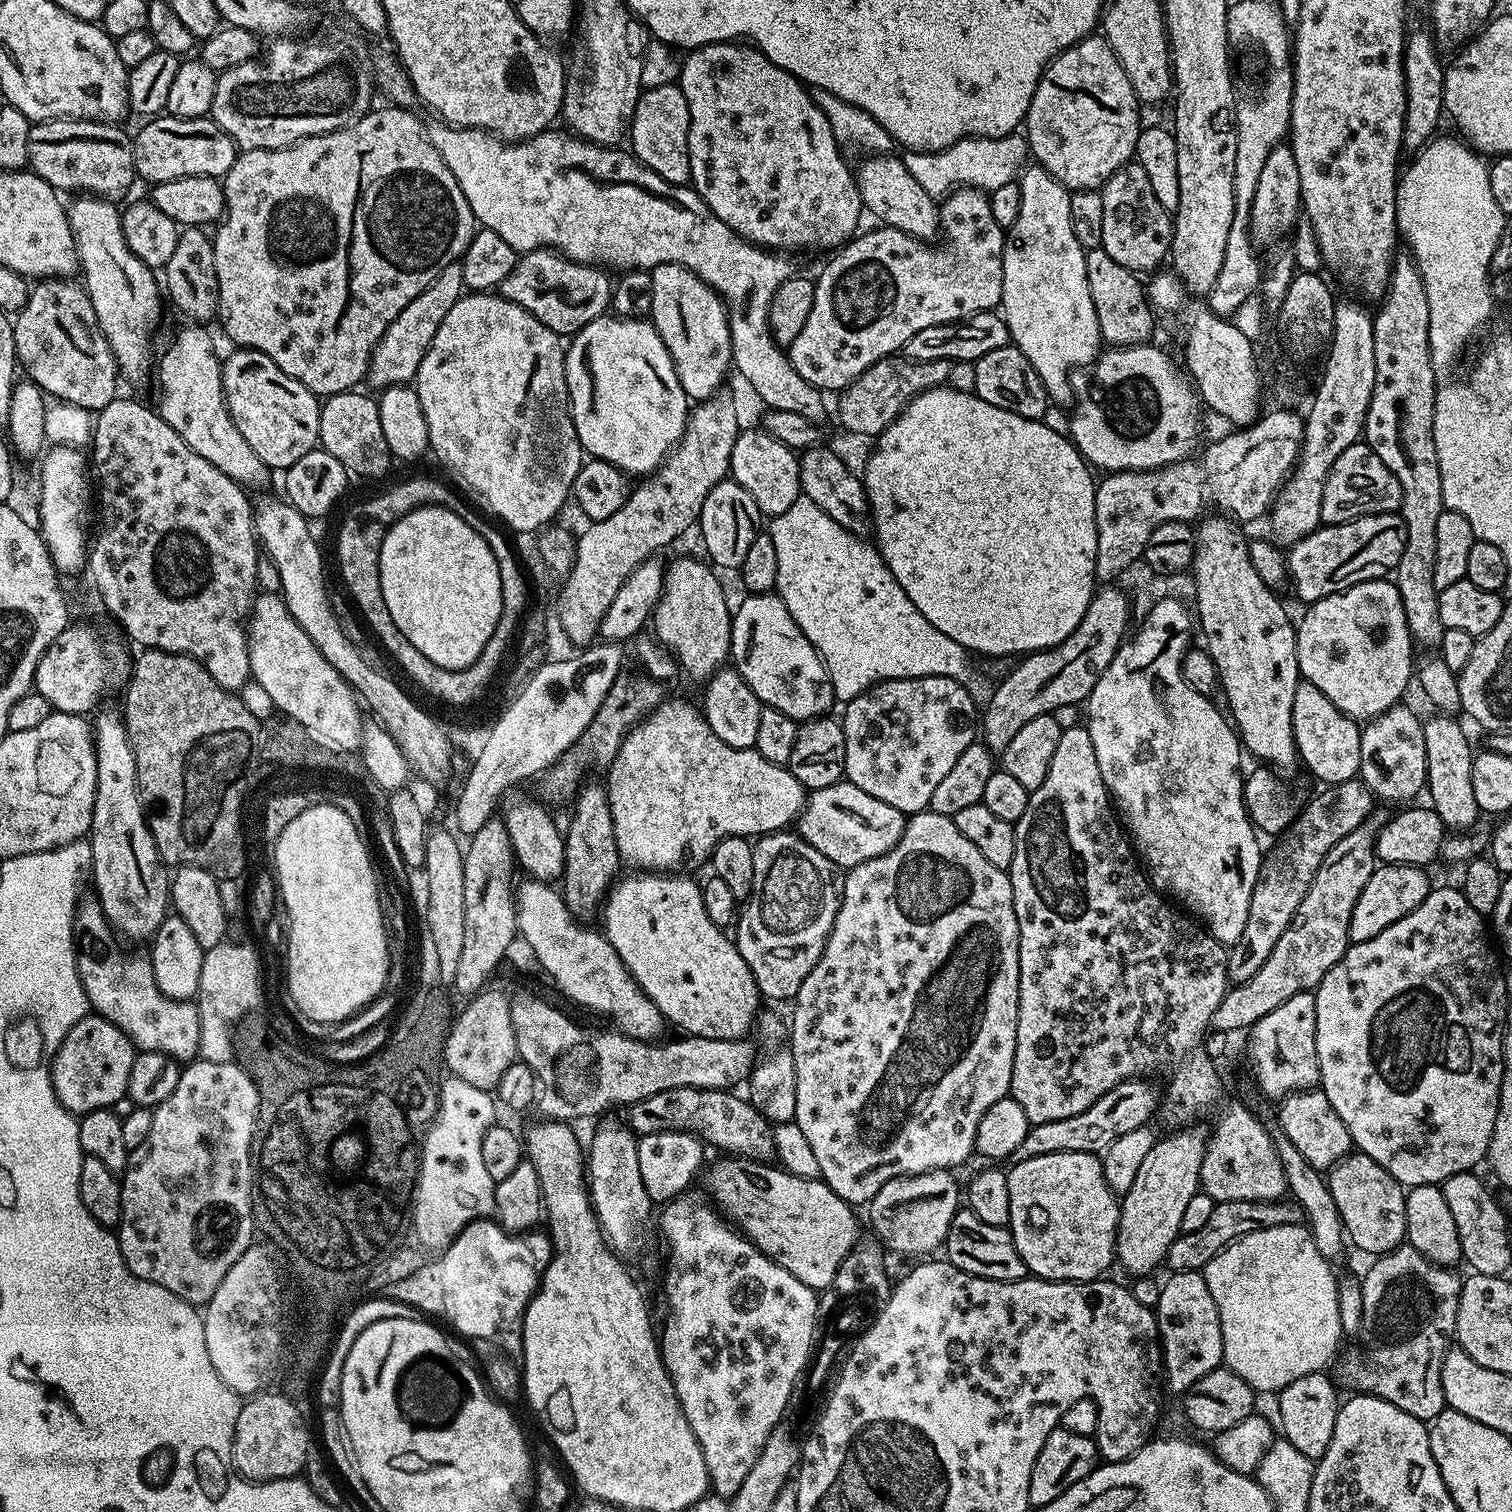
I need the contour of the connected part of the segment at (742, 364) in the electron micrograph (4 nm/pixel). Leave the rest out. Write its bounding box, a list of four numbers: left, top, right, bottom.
[427,122,825,425]

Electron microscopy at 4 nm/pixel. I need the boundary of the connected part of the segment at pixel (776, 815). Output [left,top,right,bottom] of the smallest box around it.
[606,698,806,874]

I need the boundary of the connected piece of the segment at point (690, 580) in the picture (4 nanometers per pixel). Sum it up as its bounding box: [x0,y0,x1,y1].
[654,556,733,674]

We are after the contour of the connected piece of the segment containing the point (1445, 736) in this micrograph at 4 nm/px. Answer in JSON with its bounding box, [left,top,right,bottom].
[1423,714,1482,830]

